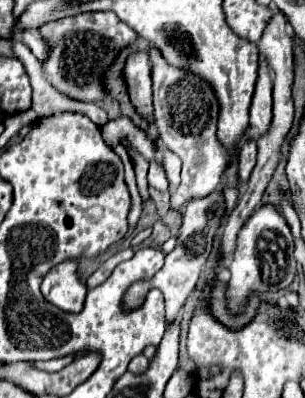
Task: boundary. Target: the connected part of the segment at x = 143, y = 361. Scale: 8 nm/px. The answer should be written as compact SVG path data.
M143 355L135 356L128 365L128 370L133 374L142 374L148 368L149 360Z

